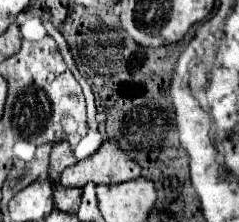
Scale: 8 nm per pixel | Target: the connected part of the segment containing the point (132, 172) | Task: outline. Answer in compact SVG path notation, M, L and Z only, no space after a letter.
M104 142L90 158L82 160L82 162L76 162L74 166L66 168L62 172L62 178L60 178L60 184L64 188L84 188L88 182L94 182L94 184L120 184L120 182L128 182L132 178L138 178L140 176L140 166L136 162L132 162L114 142Z

